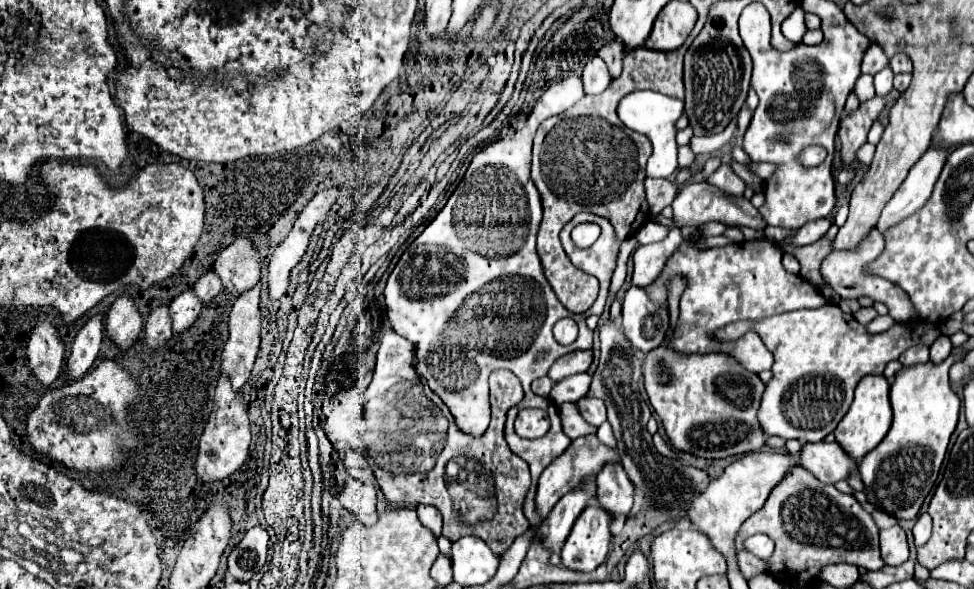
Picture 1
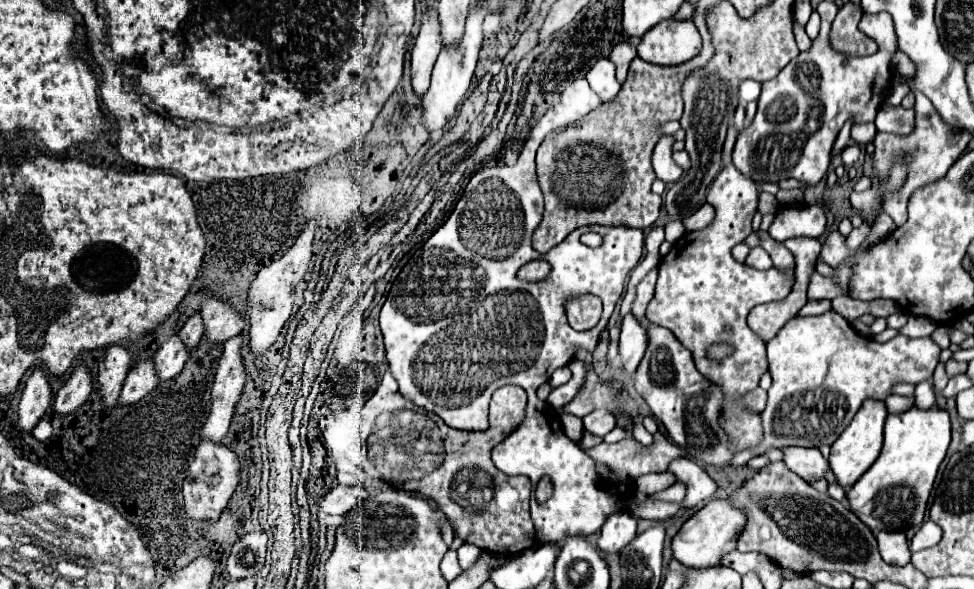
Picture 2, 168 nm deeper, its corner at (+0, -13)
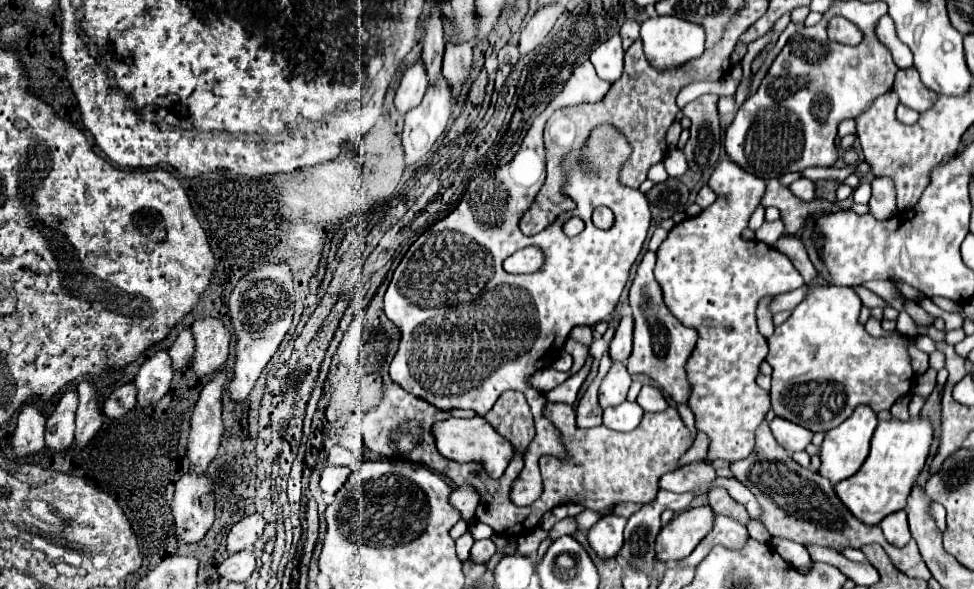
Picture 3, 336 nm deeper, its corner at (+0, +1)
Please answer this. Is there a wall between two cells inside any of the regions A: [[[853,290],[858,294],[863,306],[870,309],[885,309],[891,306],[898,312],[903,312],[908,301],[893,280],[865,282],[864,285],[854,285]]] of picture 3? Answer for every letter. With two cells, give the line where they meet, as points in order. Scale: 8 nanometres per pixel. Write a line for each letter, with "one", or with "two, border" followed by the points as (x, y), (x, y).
A: two, border (863, 285), (874, 291), (890, 305)

